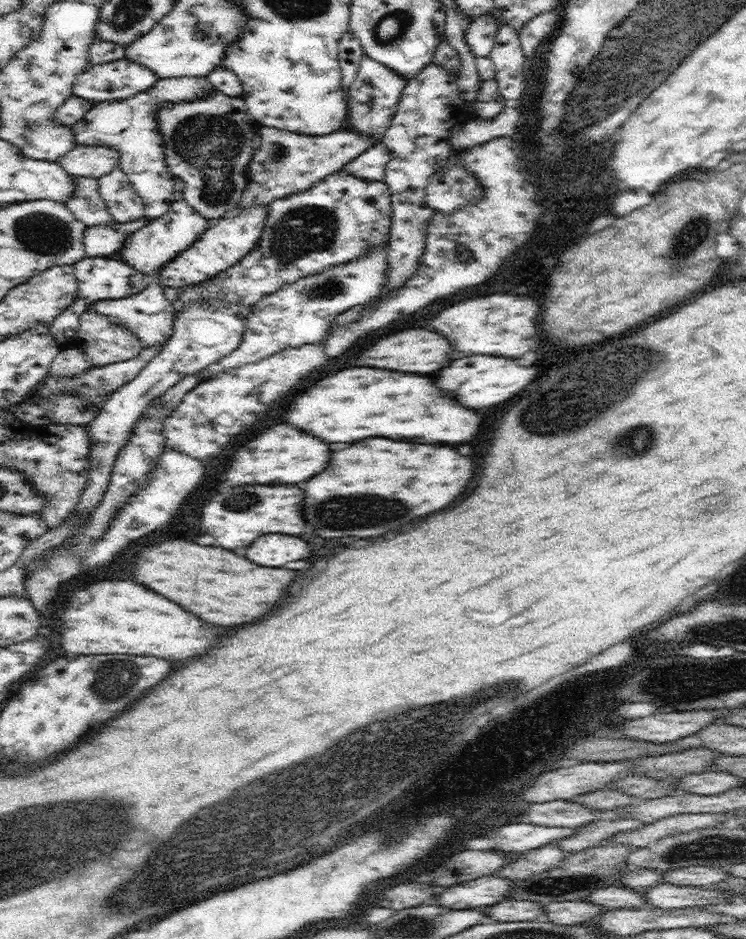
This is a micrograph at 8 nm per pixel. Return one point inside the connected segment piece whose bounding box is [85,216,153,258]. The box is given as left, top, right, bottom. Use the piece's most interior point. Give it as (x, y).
(105, 241)

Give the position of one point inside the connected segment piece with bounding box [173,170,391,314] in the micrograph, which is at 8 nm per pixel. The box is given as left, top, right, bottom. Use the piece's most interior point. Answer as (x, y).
(340, 219)

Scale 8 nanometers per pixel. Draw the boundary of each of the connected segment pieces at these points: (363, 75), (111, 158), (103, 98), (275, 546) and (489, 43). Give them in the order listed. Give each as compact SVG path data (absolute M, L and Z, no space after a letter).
M365 54L361 58L355 80L347 88L347 98L345 98L347 112L349 112L347 126L351 130L355 130L357 134L373 134L375 138L381 140L395 116L395 110L397 110L397 104L399 104L399 98L401 98L401 92L405 86L407 86L407 80L403 80L395 70L387 68L385 64L373 60Z
M77 146L71 154L65 154L61 162L63 170L69 176L81 178L97 178L111 174L119 168L121 152L111 146Z
M125 58L117 62L99 64L99 66L91 64L89 70L83 76L79 76L79 82L75 84L75 96L83 100L91 100L93 104L121 102L121 100L129 100L129 98L135 98L137 94L151 90L157 82L159 82L159 74L155 74L155 70L133 62L131 58Z
M263 534L245 550L245 558L269 568L279 568L291 560L307 556L307 544L301 538L287 534Z
M477 16L467 24L465 30L465 44L471 48L475 58L487 58L493 50L497 34L497 20L493 16Z

